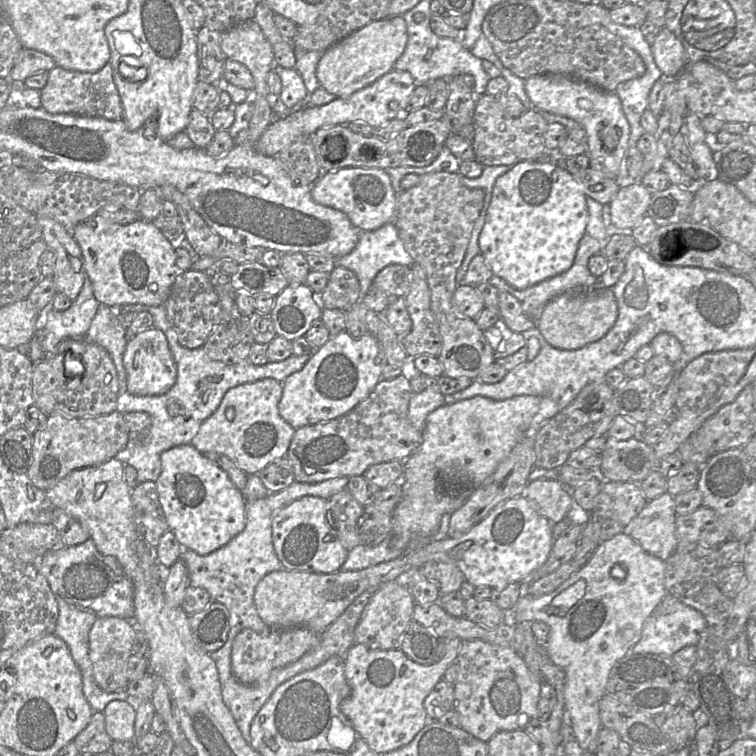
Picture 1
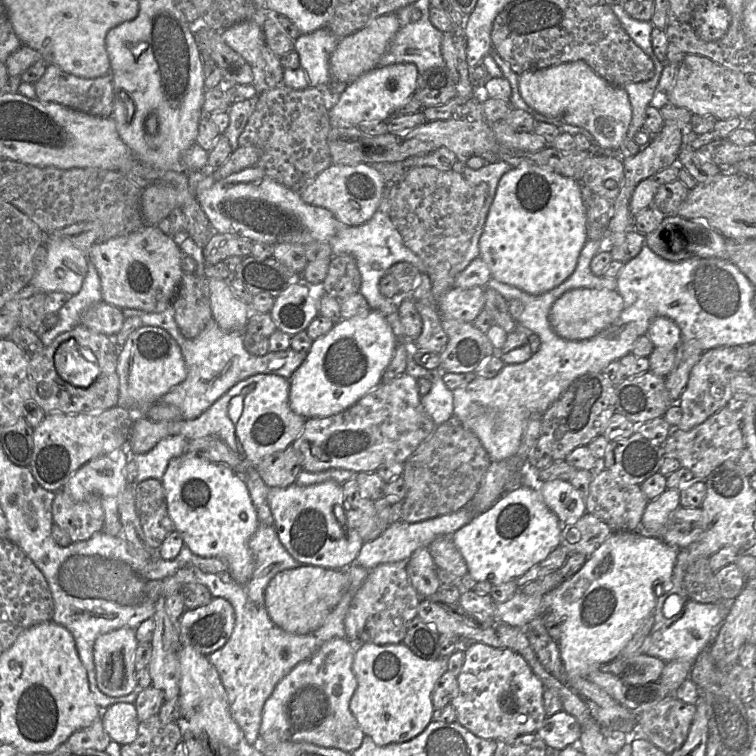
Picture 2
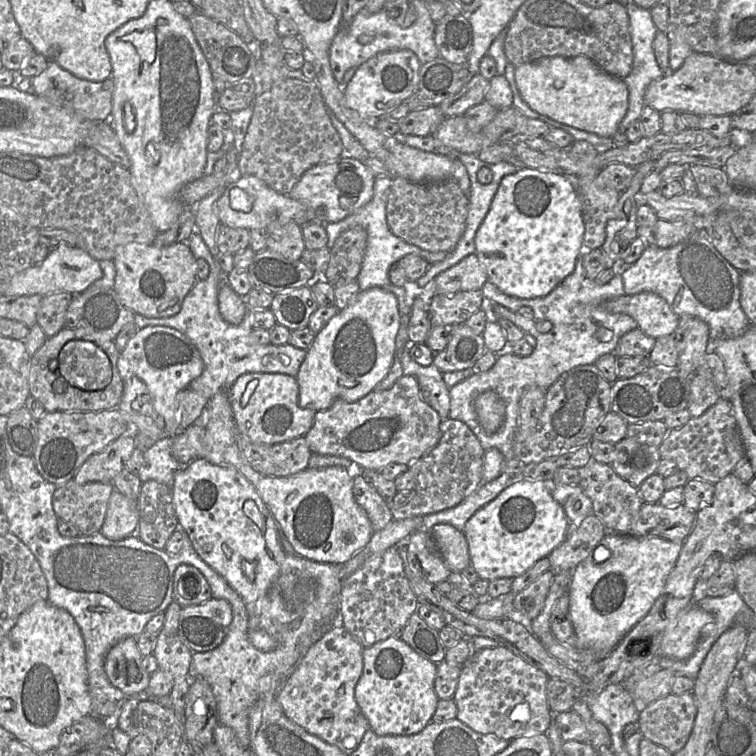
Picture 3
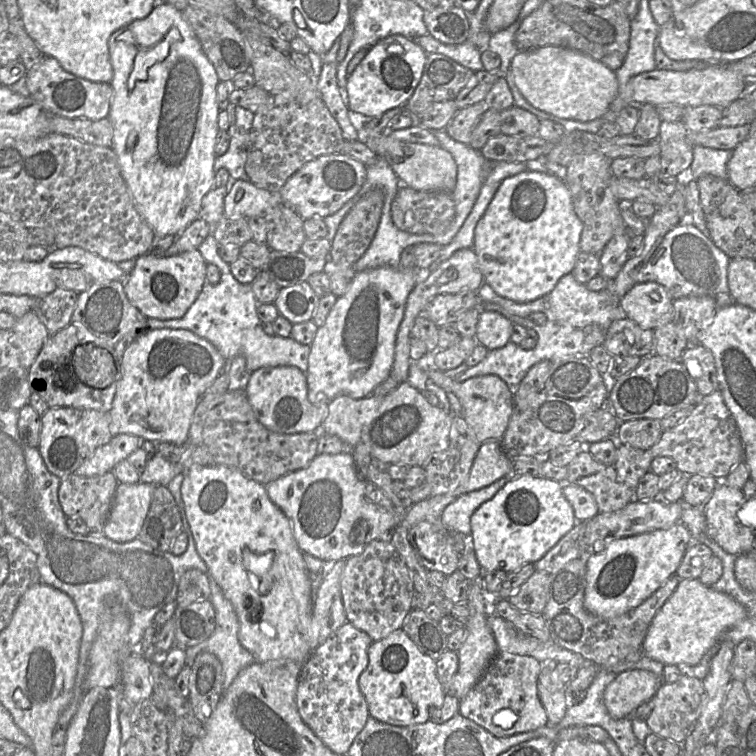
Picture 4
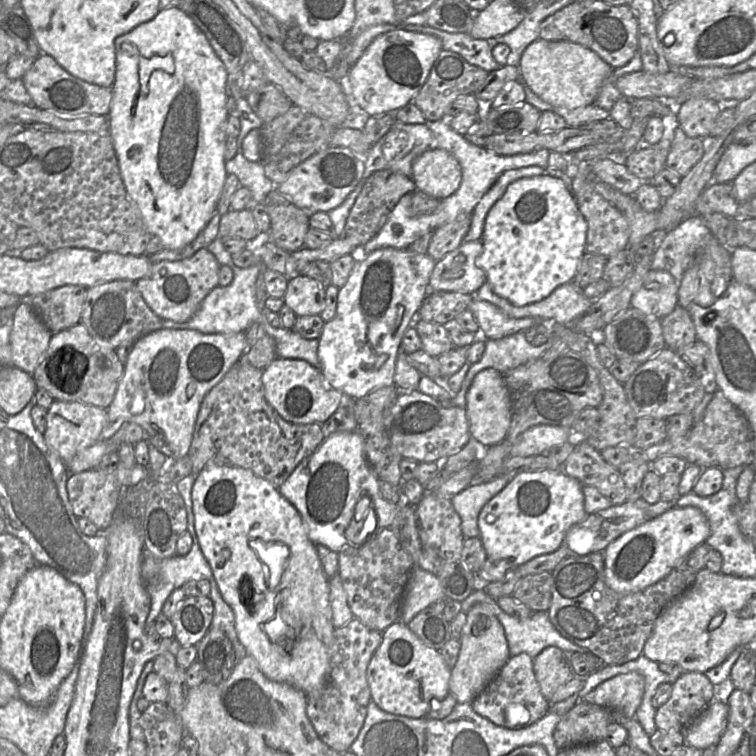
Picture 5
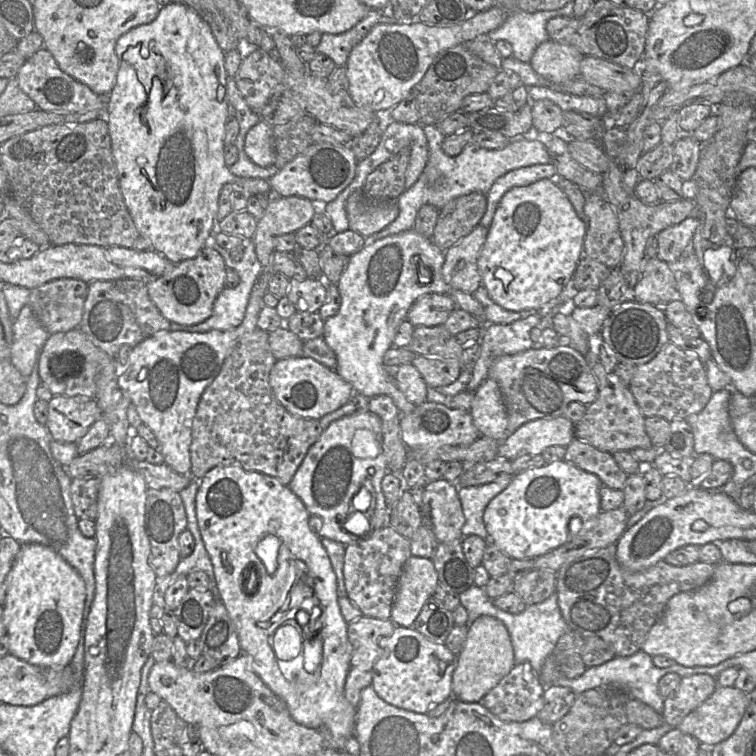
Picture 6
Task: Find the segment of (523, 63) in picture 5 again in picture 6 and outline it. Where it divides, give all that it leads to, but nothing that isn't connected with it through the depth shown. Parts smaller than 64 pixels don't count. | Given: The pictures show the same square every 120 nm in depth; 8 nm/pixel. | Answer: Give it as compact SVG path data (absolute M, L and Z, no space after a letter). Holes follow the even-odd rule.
M548 39L536 48L529 63L537 74L548 81L567 83L579 77L583 57L574 46Z

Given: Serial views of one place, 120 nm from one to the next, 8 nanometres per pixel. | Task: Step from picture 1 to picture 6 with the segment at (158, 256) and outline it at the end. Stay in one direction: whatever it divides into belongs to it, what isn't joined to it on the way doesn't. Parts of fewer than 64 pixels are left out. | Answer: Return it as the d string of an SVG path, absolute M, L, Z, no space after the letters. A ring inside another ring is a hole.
M205 246L194 258L174 264L163 276L148 282L147 291L151 301L170 323L190 326L211 316L215 299L226 287L225 280L223 257L212 246Z

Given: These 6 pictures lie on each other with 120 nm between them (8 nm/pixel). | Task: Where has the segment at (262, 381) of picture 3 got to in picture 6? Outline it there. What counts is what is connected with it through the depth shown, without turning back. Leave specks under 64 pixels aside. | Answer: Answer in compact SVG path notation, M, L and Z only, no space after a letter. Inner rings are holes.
M304 355L276 360L270 370L269 382L281 405L291 414L303 418L320 419L344 405L351 398L350 383L334 369Z

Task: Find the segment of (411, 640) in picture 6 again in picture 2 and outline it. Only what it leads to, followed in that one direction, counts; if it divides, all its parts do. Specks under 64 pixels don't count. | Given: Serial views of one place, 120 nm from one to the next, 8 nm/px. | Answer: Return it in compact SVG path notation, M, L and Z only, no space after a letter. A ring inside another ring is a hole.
M405 644L357 645L352 670L357 688L350 700L349 709L366 736L378 746L407 742L425 730L433 721L432 692L437 680L448 670L448 656L426 660L415 655Z

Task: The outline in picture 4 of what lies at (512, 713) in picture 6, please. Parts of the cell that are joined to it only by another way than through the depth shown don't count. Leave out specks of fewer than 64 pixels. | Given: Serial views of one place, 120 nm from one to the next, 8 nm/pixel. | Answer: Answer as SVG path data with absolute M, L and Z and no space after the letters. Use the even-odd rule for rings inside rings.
M498 652L480 680L460 700L459 713L496 737L512 736L545 726L548 717L538 694L540 671L541 663L532 656ZM504 709L512 710L518 715L517 722L511 728L501 727L493 721L495 715Z

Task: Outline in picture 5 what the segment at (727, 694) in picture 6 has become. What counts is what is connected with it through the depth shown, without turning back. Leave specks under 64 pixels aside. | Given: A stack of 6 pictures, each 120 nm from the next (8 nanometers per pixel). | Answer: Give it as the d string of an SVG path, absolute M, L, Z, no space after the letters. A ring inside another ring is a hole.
M715 699L684 731L685 743L692 748L705 750L716 746L726 730L729 706Z

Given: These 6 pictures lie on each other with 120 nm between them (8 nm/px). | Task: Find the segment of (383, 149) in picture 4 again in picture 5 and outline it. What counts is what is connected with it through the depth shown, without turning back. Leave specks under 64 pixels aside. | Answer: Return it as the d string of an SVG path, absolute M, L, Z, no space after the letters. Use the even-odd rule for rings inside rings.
M437 147L414 160L411 178L416 190L441 200L457 191L462 171L452 154Z

